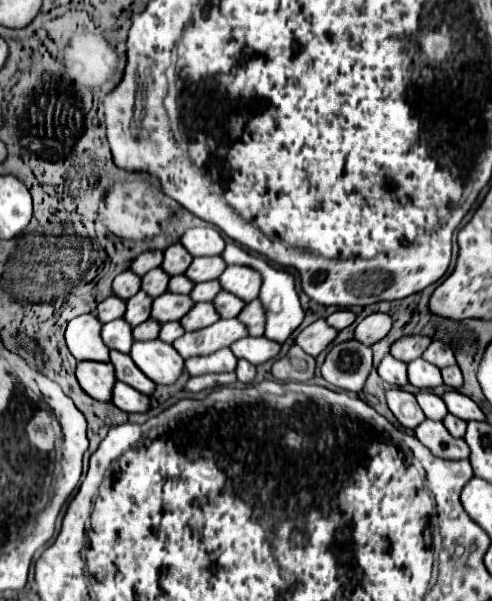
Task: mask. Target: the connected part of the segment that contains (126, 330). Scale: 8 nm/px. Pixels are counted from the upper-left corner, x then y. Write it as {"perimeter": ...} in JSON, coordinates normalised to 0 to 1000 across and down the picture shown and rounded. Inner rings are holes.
{"perimeter":[[[246,529],[246,532],[234,532],[234,536],[217,536],[209,542],[209,569],[230,579],[230,582],[242,582],[250,589],[262,589],[266,576],[270,576],[270,546]]]}

